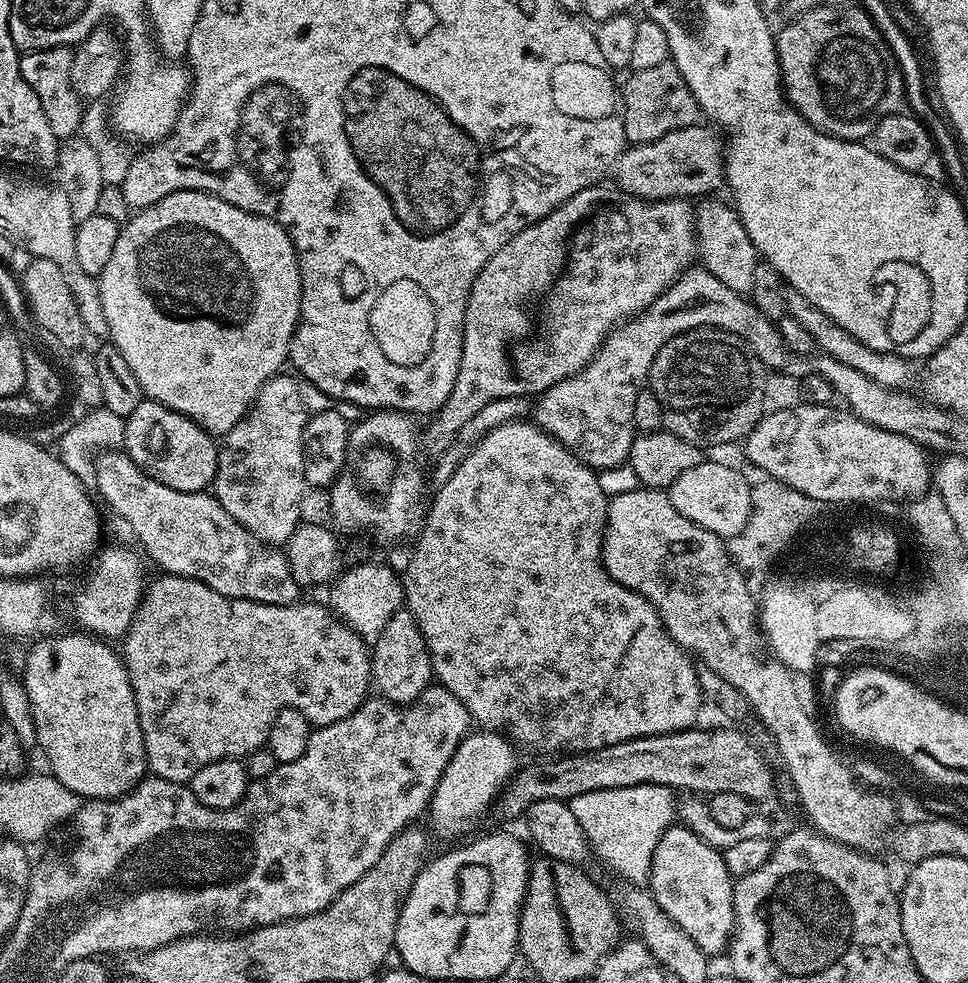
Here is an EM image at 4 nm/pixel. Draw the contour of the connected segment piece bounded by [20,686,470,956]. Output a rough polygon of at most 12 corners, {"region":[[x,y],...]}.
{"region":[[365,699],[229,808],[145,775],[84,800],[20,917],[84,952],[326,910],[470,731]]}

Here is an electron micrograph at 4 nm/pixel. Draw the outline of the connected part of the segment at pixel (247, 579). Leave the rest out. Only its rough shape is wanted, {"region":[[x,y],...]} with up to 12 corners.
{"region":[[123,450],[94,486],[161,573],[295,604],[279,547],[211,491],[170,490]]}

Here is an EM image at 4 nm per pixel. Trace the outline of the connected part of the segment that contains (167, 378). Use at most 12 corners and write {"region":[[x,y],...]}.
{"region":[[178,190],[98,279],[145,397],[223,438],[283,369],[286,230]]}

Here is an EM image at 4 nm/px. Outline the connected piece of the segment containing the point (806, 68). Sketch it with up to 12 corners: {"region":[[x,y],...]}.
{"region":[[832,2],[775,33],[789,104],[867,141],[905,103],[861,7]]}

